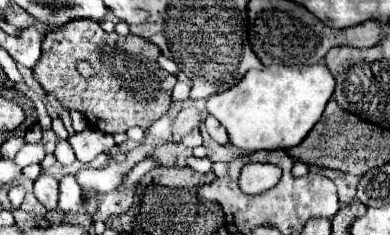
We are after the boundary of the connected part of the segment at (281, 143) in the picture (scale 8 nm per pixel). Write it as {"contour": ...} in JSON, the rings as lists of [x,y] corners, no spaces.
{"contour":[[[324,63],[292,67],[270,65],[260,71],[248,71],[244,79],[228,91],[208,97],[208,113],[214,115],[230,133],[230,143],[242,151],[274,151],[298,145],[316,121],[334,93],[334,75]]]}

